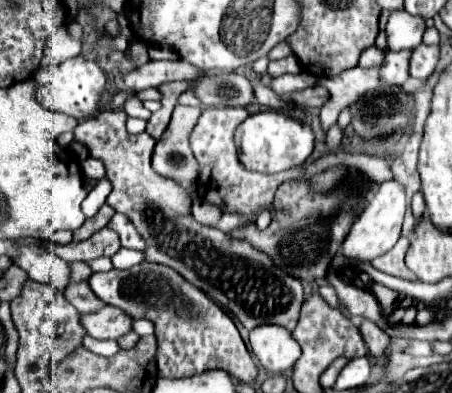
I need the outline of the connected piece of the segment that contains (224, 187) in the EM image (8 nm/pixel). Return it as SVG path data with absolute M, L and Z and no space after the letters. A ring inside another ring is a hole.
M203 108L203 114L191 134L191 148L195 152L197 162L201 164L199 172L199 194L205 196L211 204L219 206L223 212L241 212L249 216L247 224L257 220L259 206L271 206L275 190L291 178L303 174L303 166L291 168L281 174L257 174L247 172L237 158L237 148L233 142L233 132L237 124L241 124L249 116L245 108Z

